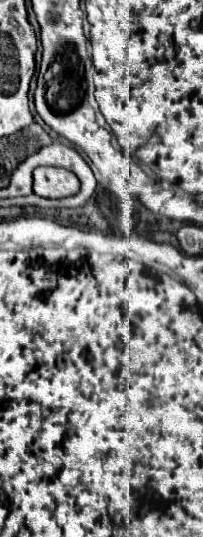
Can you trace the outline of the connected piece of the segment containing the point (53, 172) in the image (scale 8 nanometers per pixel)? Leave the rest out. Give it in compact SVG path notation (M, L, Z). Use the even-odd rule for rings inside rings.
M37 167L33 171L33 191L39 197L61 199L79 191L77 175L61 167Z

